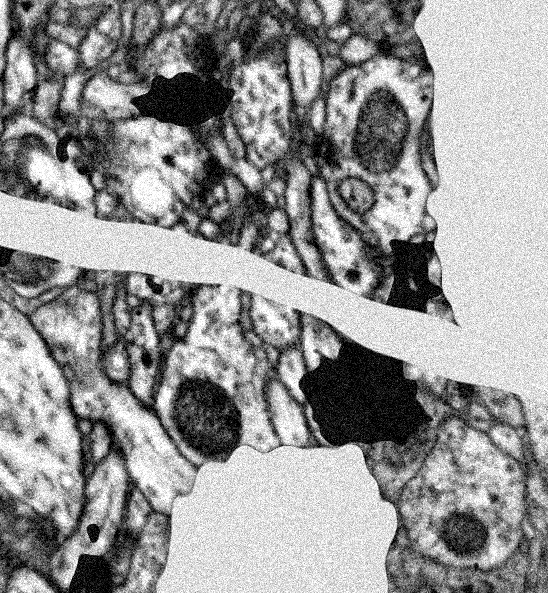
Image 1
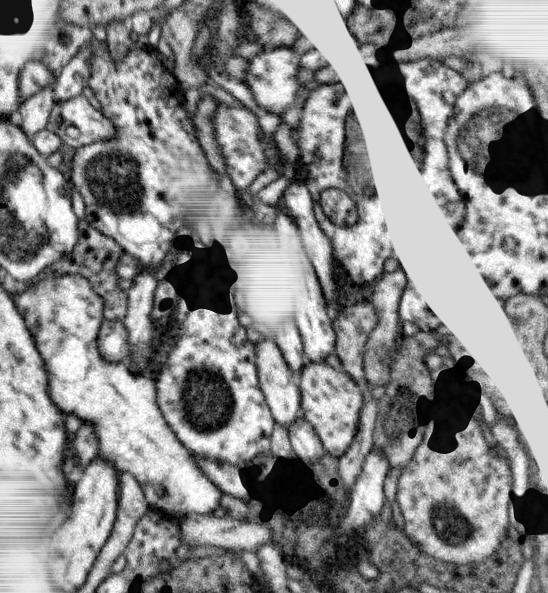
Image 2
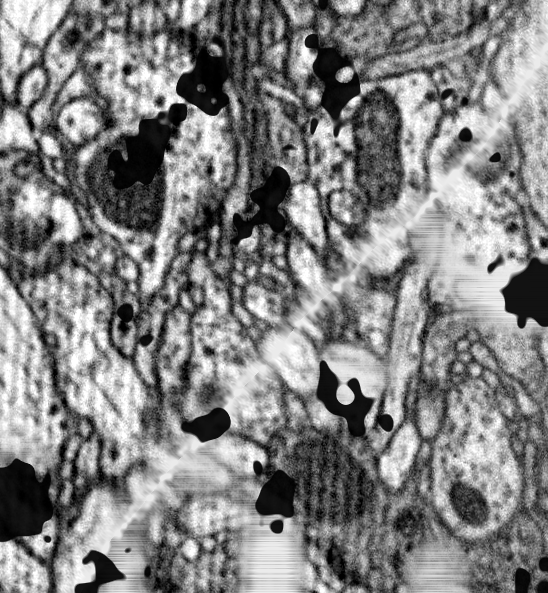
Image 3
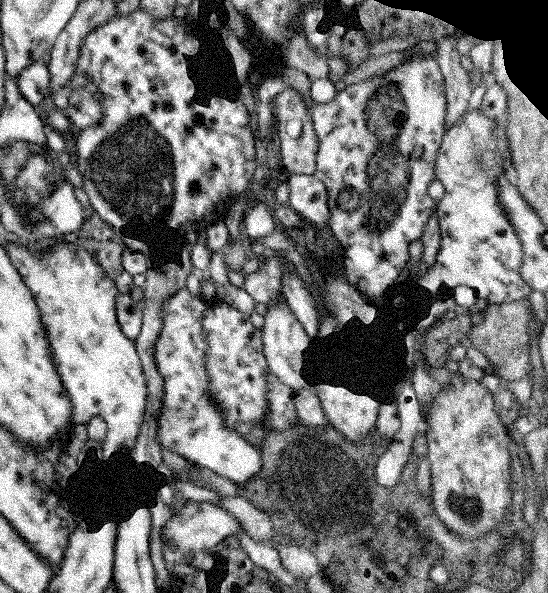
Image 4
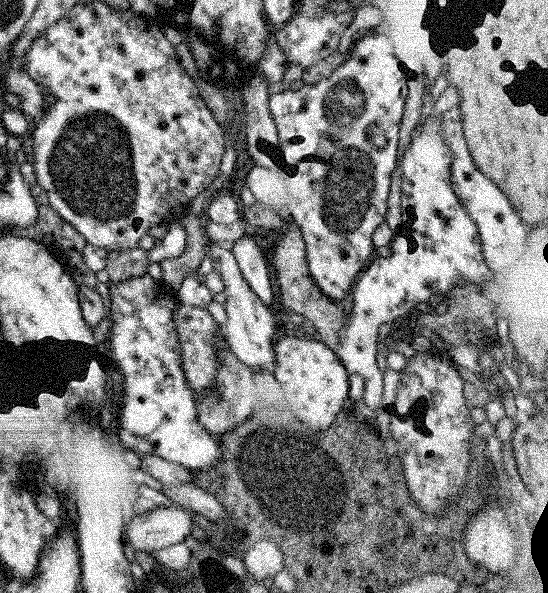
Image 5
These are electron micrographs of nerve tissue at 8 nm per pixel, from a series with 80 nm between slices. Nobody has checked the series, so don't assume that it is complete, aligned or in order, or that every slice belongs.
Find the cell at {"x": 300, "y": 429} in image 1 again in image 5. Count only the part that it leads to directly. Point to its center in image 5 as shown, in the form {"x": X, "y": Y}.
{"x": 250, "y": 325}

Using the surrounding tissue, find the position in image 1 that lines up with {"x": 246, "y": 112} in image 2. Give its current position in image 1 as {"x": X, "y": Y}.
{"x": 281, "y": 81}

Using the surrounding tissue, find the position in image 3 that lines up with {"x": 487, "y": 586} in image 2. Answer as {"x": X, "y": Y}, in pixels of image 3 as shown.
{"x": 505, "y": 573}

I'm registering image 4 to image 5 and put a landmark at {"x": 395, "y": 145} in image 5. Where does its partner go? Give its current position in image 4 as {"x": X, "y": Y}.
{"x": 437, "y": 155}

